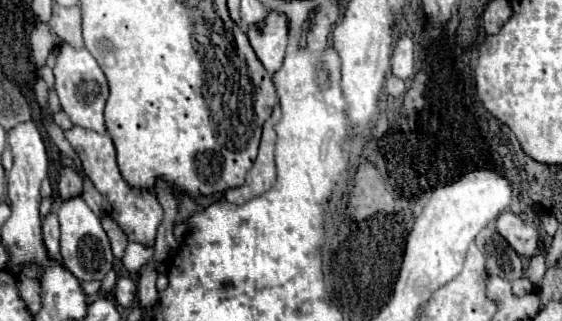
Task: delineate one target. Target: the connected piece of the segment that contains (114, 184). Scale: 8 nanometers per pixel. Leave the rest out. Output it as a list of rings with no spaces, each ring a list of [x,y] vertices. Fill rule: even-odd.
[[[73,126],[71,130],[65,132],[65,138],[71,142],[71,146],[77,150],[83,168],[87,176],[93,180],[95,188],[103,194],[105,198],[105,212],[119,224],[119,228],[125,232],[129,242],[141,242],[141,244],[153,244],[157,228],[163,220],[161,204],[157,204],[157,198],[143,188],[133,188],[125,186],[125,178],[119,172],[117,158],[115,158],[115,146],[109,134],[97,134],[87,128]]]

